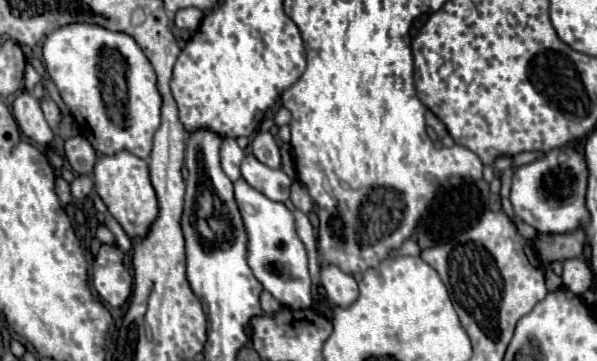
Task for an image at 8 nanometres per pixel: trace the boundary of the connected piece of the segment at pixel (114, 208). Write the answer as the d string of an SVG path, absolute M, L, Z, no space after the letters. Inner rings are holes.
M120 151L116 155L100 155L94 171L94 189L100 195L100 199L106 203L110 215L122 225L128 237L140 239L146 235L146 227L154 221L154 215L158 215L158 201L154 199L154 187L150 187L150 175L146 161L138 159L136 155L128 151Z

